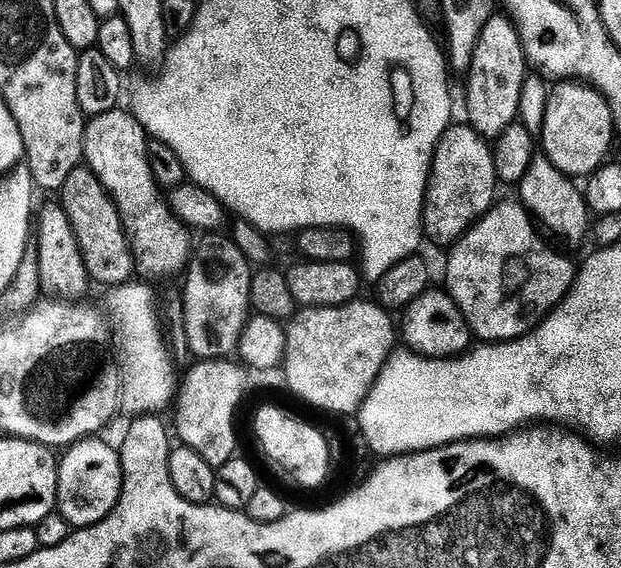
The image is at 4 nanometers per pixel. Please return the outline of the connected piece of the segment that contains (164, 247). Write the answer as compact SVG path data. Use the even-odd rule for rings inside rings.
M118 106L114 111L107 112L104 116L93 116L85 123L84 160L116 204L124 233L128 236L132 259L139 274L141 272L142 275L149 276L152 280L168 280L171 276L178 275L180 271L181 275L189 267L194 256L194 248L192 252L193 233L188 225L173 212L171 203L166 199L160 185L156 183L148 161L150 139L148 133L144 131L135 115L125 112L123 112L123 107Z

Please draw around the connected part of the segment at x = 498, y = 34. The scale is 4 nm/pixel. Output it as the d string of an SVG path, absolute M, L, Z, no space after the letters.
M493 14L486 22L482 30L480 40L476 44L476 49L470 61L472 69L468 72L468 123L485 138L499 138L504 135L504 131L514 123L517 123L520 115L520 99L522 98L522 86L526 79L526 61L522 42L516 33L516 27L512 21L504 14Z

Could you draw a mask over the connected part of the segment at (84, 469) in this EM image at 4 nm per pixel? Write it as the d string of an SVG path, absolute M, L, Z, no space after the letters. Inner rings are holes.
M89 438L71 445L63 456L58 464L60 477L56 491L59 515L76 530L102 522L119 504L120 491L124 489L124 471L120 465L119 451L103 444L100 438Z

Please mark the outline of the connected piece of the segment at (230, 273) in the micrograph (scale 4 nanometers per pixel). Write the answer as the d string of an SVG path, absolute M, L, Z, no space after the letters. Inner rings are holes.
M235 243L216 244L201 252L199 249L198 255L187 269L188 285L184 288L182 315L189 349L212 348L210 356L213 360L231 357L239 349L240 336L250 319L250 286L253 275L253 265Z

